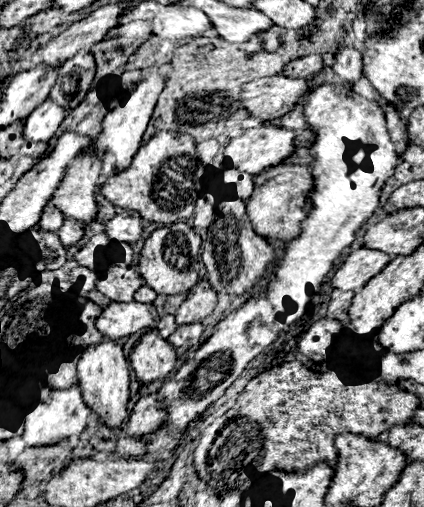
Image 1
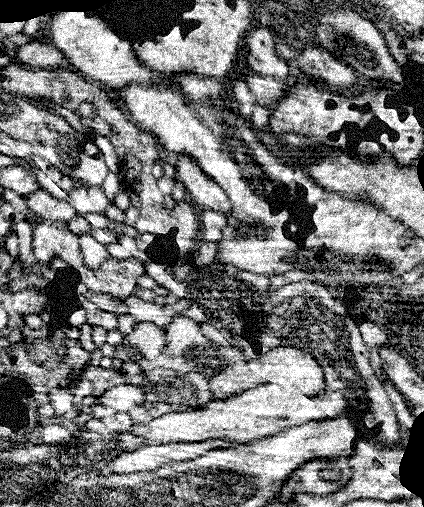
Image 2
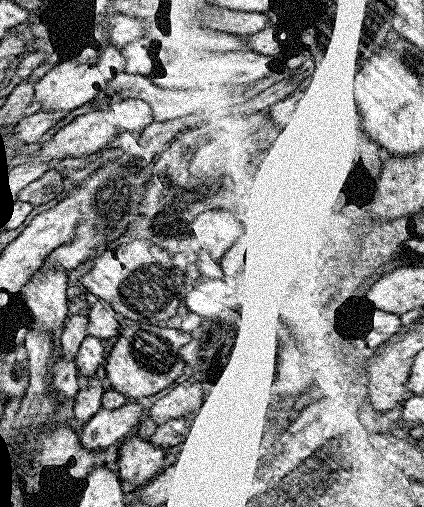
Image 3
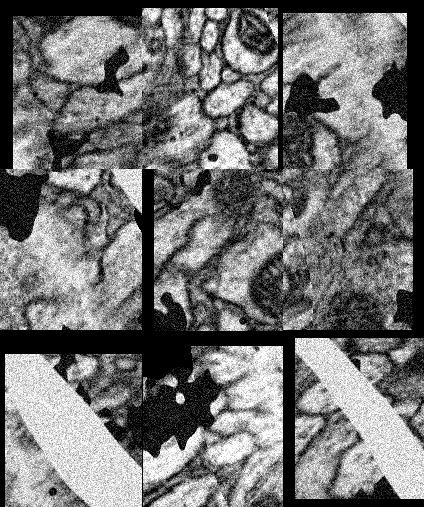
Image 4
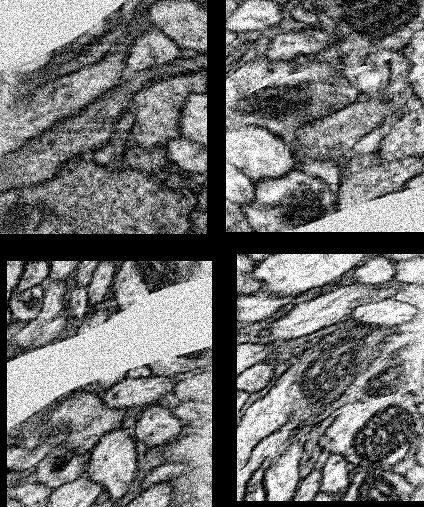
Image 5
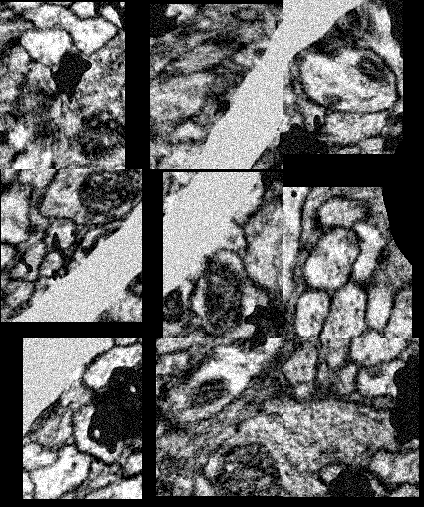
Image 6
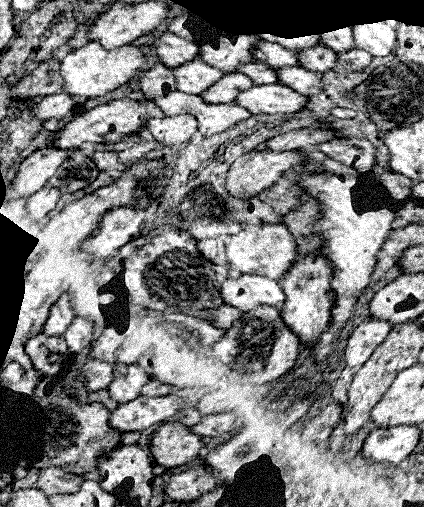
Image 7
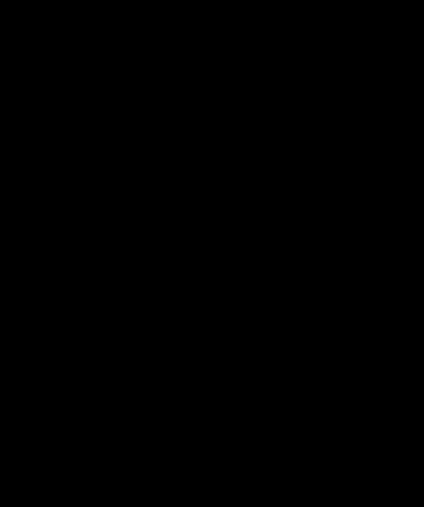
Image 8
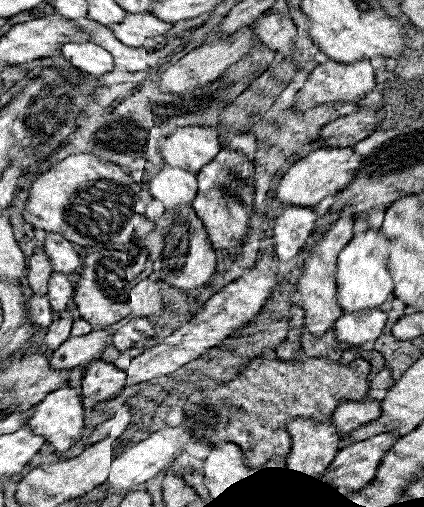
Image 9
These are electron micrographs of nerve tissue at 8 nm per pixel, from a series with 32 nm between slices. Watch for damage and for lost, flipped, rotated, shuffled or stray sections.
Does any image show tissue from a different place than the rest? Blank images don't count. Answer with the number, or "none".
2

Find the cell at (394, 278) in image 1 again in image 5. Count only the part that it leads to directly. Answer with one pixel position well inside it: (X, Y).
(158, 109)

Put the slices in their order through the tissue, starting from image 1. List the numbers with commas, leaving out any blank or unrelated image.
1, 6, 7, 4, 3, 9, 5

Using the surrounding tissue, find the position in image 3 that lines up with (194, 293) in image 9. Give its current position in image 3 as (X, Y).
(290, 401)

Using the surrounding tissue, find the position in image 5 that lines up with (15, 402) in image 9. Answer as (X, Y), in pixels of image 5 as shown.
(71, 447)

